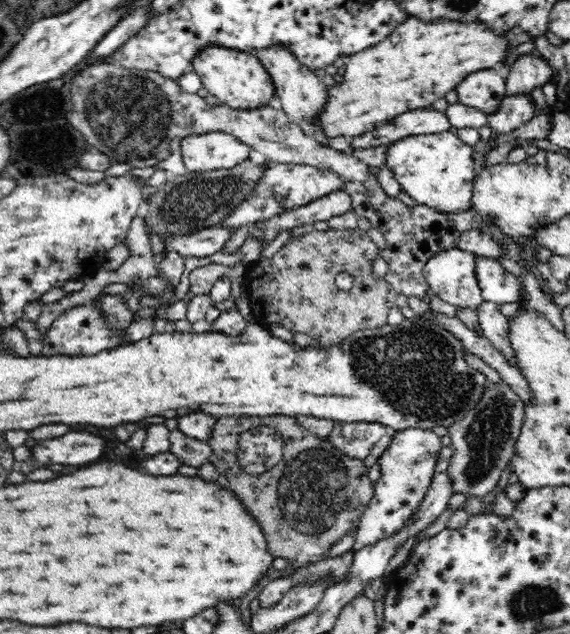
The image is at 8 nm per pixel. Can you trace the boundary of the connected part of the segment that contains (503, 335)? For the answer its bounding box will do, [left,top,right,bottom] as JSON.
[477,301,521,373]

